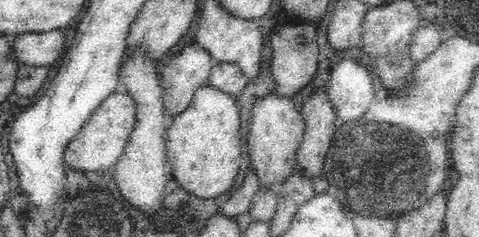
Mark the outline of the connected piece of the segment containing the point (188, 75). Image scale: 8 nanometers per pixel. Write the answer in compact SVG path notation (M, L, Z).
M196 43L183 47L161 73L163 114L174 119L184 113L199 87L207 84L213 61Z

